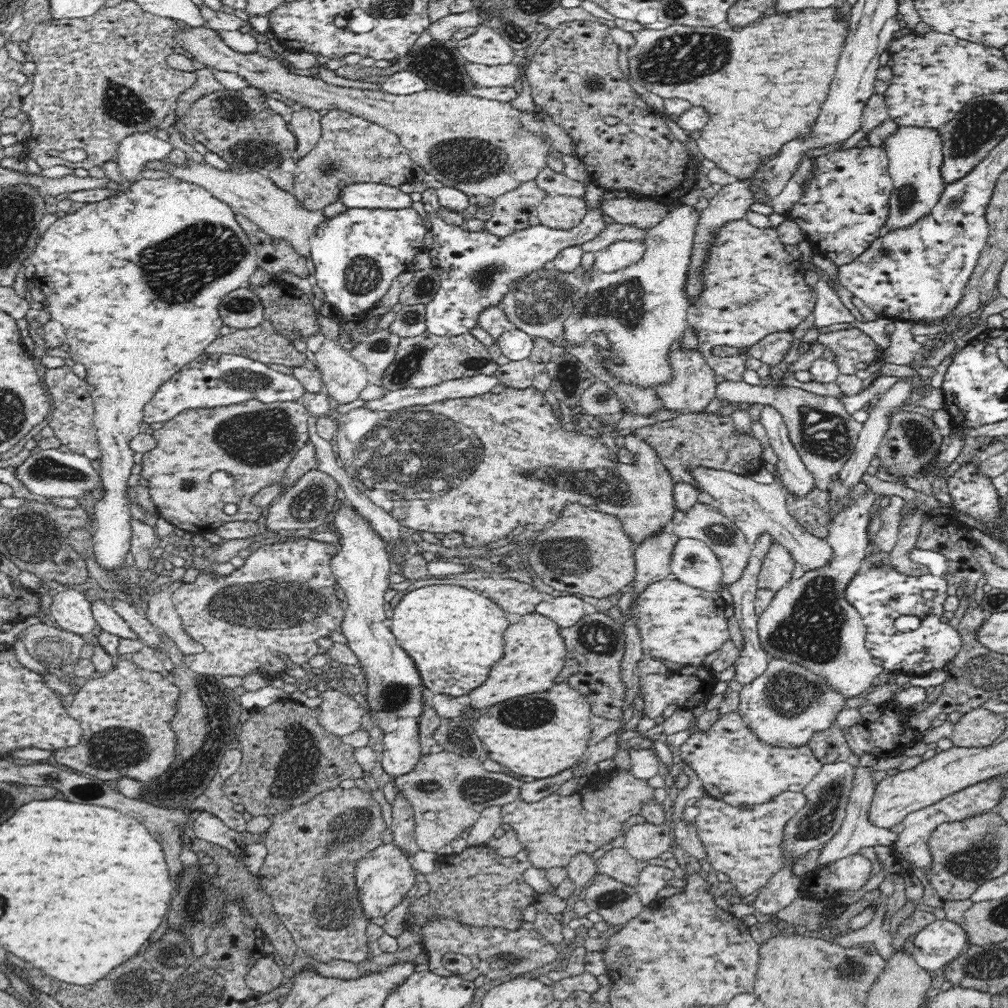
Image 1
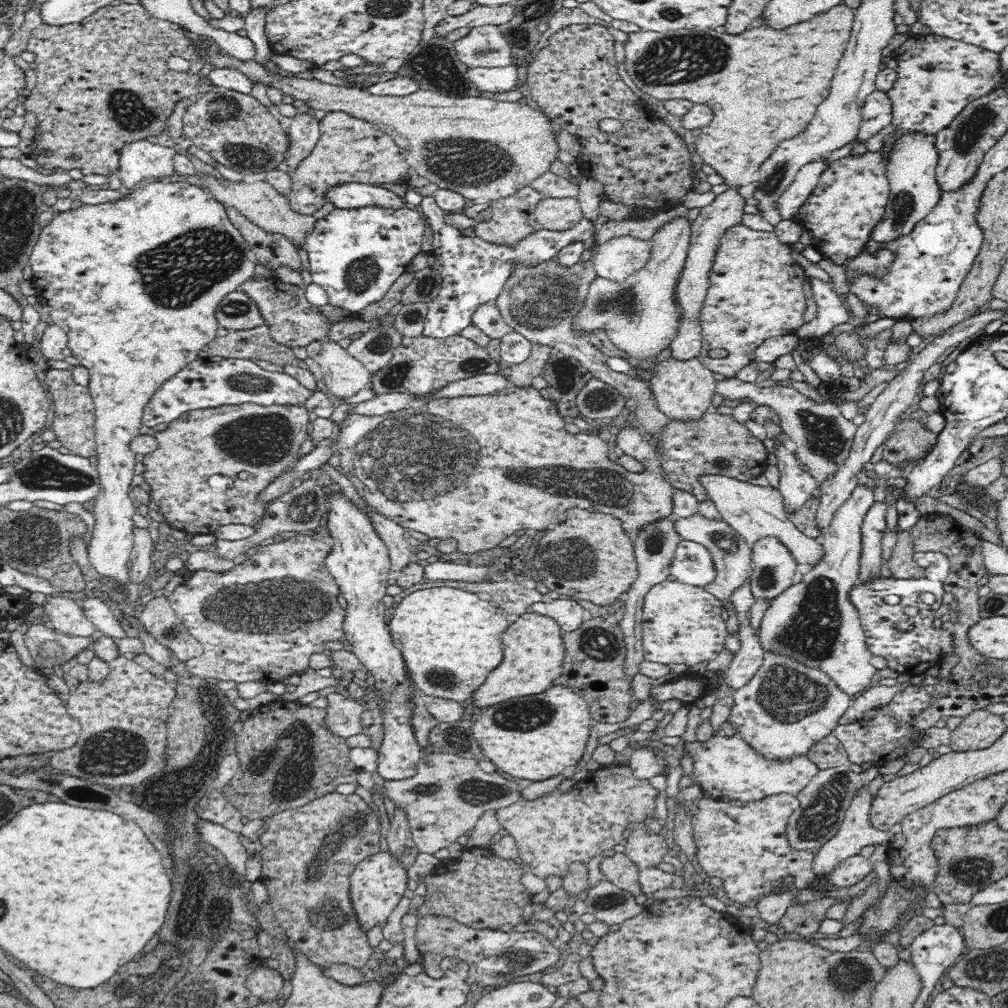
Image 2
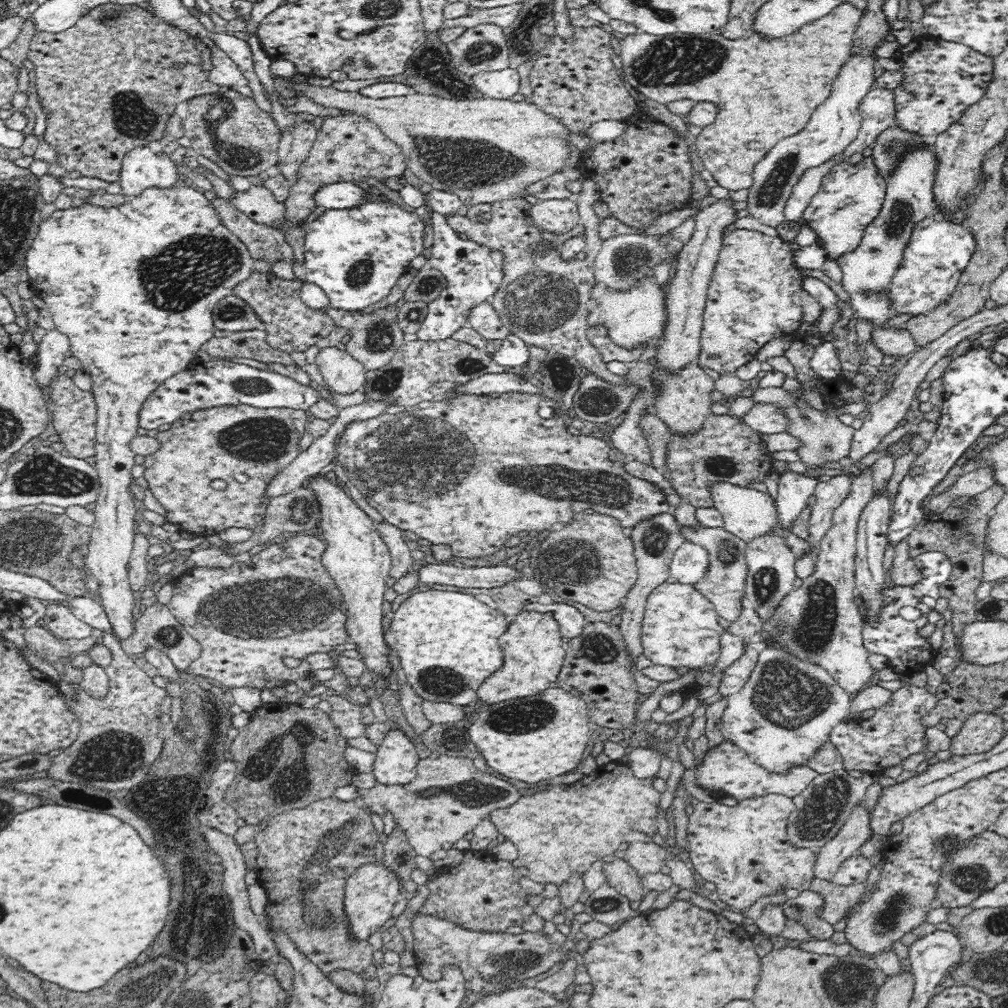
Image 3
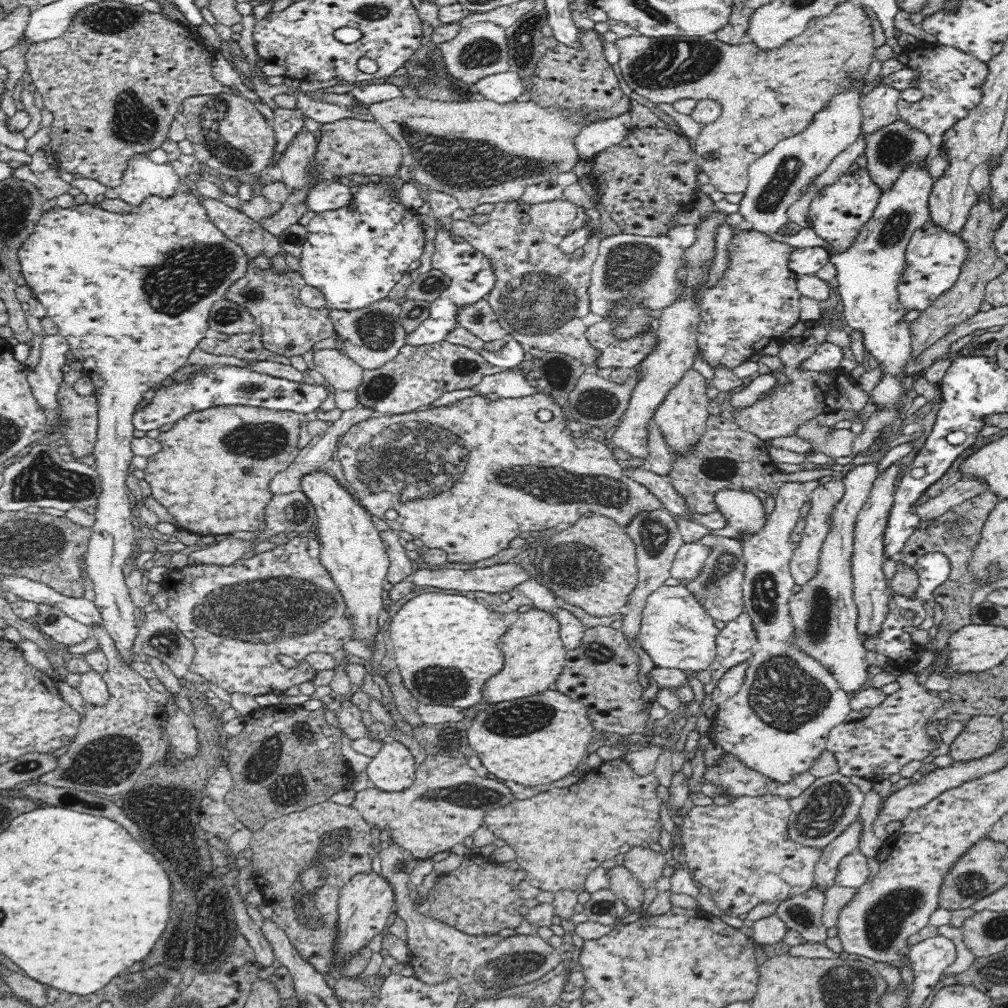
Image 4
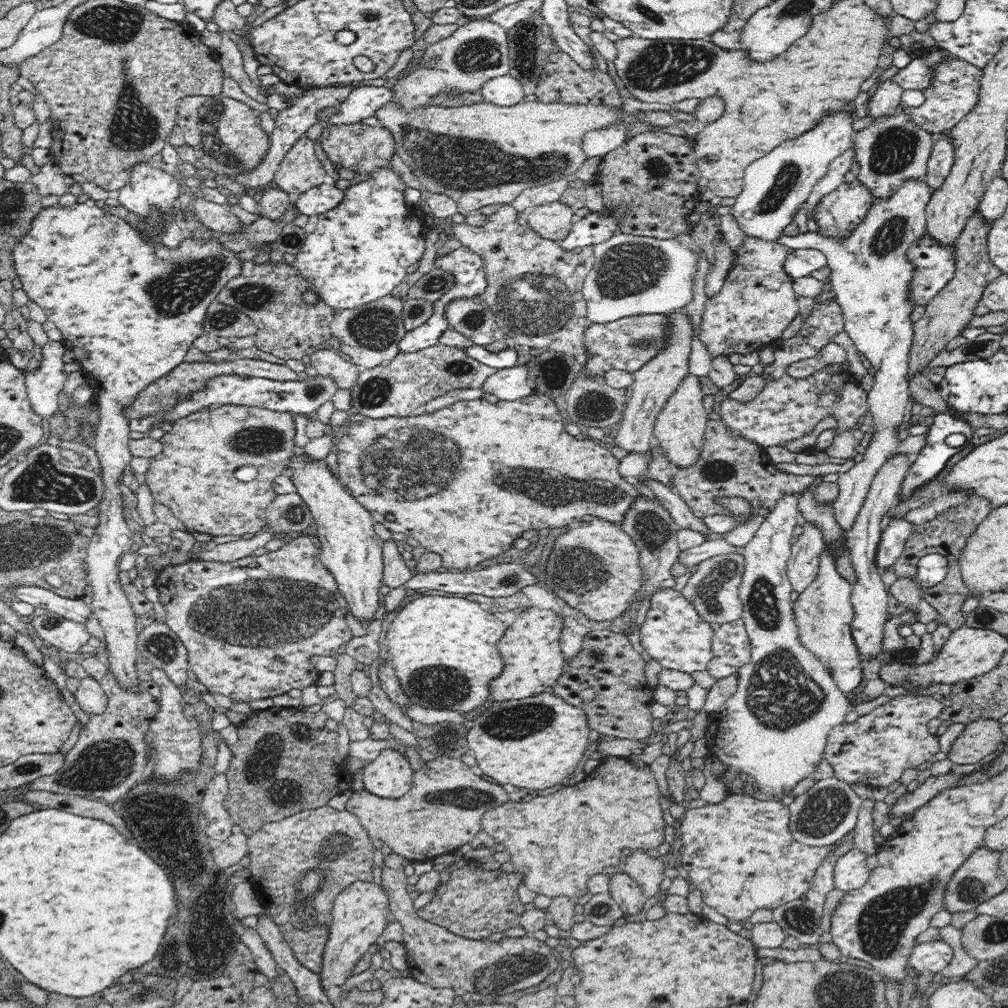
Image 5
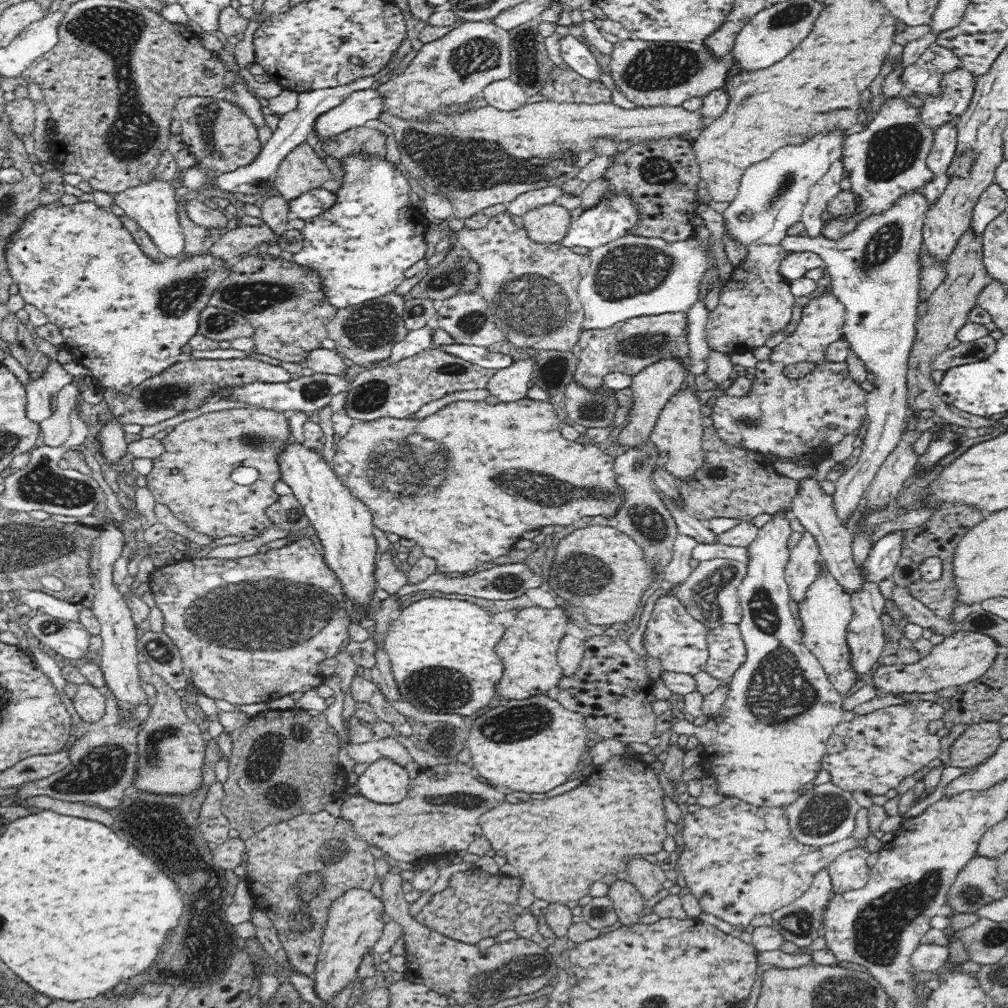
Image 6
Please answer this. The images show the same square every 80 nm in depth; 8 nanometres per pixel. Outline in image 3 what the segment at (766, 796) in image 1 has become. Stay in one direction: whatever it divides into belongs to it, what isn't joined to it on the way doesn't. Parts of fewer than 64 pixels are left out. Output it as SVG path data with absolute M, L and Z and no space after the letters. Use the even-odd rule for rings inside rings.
M724 740L720 746L709 750L704 761L695 770L696 781L707 791L717 796L732 796L736 800L746 800L764 795L784 795L791 799L798 796L816 778L816 771L808 765L792 767L786 774L768 772L748 759L744 751Z

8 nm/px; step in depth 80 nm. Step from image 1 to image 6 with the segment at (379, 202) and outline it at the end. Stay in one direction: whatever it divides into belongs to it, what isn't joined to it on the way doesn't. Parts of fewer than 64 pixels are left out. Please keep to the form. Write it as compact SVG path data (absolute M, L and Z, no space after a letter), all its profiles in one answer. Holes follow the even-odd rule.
M315 188L294 200L289 200L288 210L291 217L309 222L324 210L328 210L334 202L336 202L334 193L324 188Z

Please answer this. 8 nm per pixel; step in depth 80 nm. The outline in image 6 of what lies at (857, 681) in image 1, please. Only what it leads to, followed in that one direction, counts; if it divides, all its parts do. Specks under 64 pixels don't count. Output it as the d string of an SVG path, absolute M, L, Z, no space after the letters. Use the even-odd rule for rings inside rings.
M922 193L902 195L888 210L877 215L866 217L860 221L858 228L838 240L830 240L818 236L786 236L781 245L788 253L811 252L820 256L825 270L825 276L831 285L831 292L845 306L845 323L843 326L845 339L851 344L851 350L862 362L868 372L875 375L873 390L867 391L866 414L868 430L861 446L862 453L858 462L835 481L833 495L836 515L842 521L848 520L854 513L860 499L867 493L872 479L879 472L880 466L890 456L900 443L905 432L907 403L907 374L909 371L909 356L915 341L917 331L916 321L919 319L918 304L920 304L920 273L922 265L919 254L923 248L923 228L928 212L928 201ZM824 569L824 574L817 576L816 581L808 587L805 599L798 603L798 608L804 627L803 645L820 661L835 690L844 696L856 683L856 673L850 667L850 649L846 643L847 626L854 614L851 594L844 591L844 587Z

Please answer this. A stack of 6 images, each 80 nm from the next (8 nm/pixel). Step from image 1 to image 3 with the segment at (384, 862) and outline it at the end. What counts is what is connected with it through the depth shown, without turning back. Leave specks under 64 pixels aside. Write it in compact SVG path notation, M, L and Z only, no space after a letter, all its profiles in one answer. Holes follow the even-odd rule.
M382 861L359 866L346 880L342 898L351 938L357 942L368 941L373 934L380 932L382 926L394 916L393 909L402 898L402 893L398 877L388 871Z

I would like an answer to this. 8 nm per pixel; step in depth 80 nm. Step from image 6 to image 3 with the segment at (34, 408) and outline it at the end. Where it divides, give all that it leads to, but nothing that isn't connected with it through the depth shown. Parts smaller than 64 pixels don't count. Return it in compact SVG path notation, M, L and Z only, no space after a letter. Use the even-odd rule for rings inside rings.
M56 329L46 331L41 342L37 345L37 365L34 366L34 379L40 387L42 395L49 394L49 386L60 374L59 367L70 350L68 337Z

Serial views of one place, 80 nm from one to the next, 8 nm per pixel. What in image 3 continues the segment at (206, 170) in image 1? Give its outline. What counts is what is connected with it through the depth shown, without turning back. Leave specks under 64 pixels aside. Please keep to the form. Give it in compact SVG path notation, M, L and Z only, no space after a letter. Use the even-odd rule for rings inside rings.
M259 180L253 182L248 192L237 192L234 199L230 199L229 202L256 223L268 227L280 227L280 231L286 230L282 221L284 220L284 203L276 202L272 192L266 189Z

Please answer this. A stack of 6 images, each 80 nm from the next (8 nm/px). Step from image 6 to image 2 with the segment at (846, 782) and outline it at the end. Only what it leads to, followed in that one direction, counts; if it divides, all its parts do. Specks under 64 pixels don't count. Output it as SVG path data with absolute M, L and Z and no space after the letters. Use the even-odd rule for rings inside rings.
M910 685L900 690L887 706L881 707L878 714L869 720L858 720L849 724L836 725L832 730L840 740L848 755L848 764L870 764L870 767L885 766L890 760L901 758L914 748L922 747L922 730L912 723L934 704L931 689L920 685Z

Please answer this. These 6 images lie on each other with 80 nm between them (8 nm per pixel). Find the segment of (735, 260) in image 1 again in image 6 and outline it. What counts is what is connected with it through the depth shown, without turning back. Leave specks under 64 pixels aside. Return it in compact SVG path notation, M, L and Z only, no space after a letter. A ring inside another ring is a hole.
M750 245L747 261L735 267L729 281L721 288L719 294L719 304L713 312L709 312L707 320L706 335L709 347L718 352L726 354L744 354L751 352L758 346L764 346L764 342L781 328L790 322L792 316L792 306L794 306L795 296L790 292L789 281L780 273L778 268L788 252L782 245Z

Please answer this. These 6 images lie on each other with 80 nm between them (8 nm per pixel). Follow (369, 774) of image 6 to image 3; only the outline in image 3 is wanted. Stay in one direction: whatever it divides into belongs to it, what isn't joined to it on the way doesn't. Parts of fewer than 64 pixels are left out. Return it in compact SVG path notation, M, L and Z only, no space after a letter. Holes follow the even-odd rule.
M391 729L379 744L372 774L375 784L405 785L416 776L418 755L414 743L398 729Z

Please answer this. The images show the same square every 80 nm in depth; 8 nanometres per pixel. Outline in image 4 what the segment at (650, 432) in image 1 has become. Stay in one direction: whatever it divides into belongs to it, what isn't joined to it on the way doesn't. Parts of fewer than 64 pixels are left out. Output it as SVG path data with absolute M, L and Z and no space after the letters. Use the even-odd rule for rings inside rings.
M712 415L707 420L706 430L701 441L694 446L694 452L688 458L676 457L677 460L668 474L673 488L685 499L692 512L712 514L720 512L714 502L715 495L724 490L752 492L755 489L765 494L778 496L779 488L788 481L807 483L832 475L829 470L800 470L793 474L782 473L771 461L765 442L754 434L742 431L730 416Z

